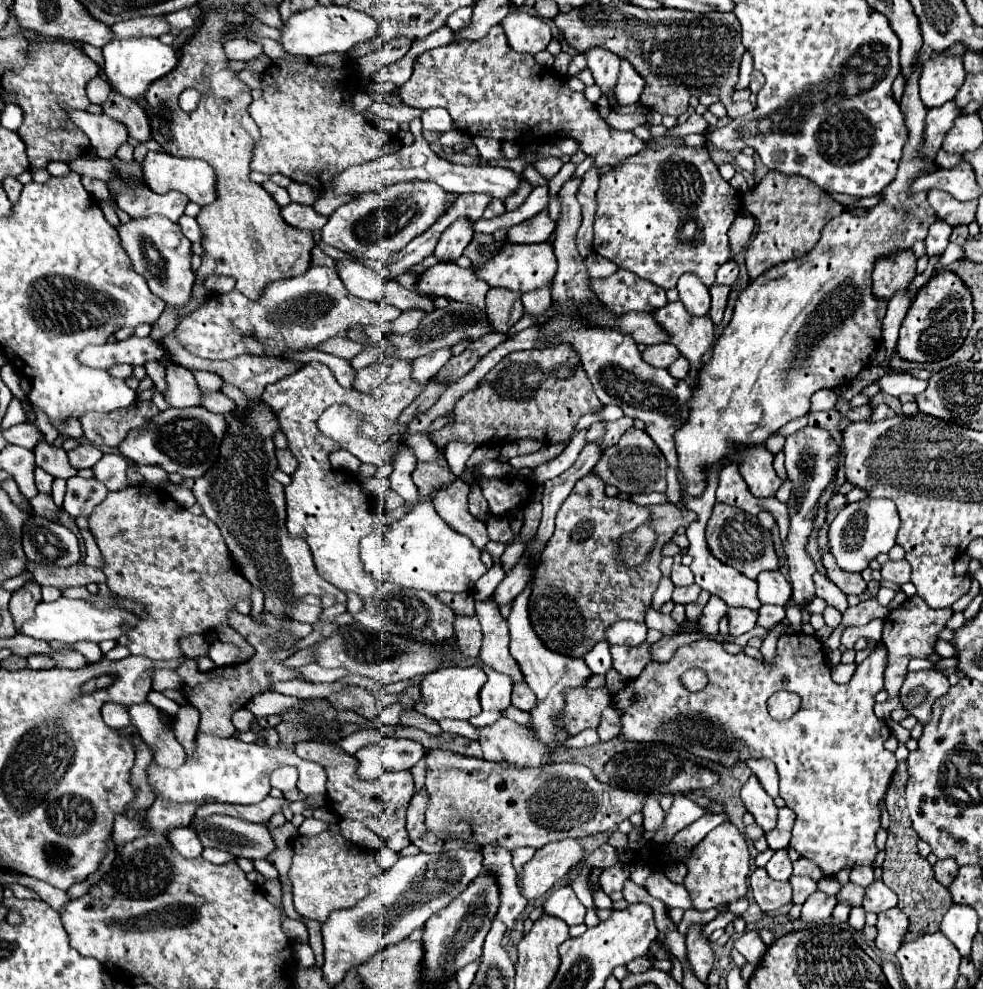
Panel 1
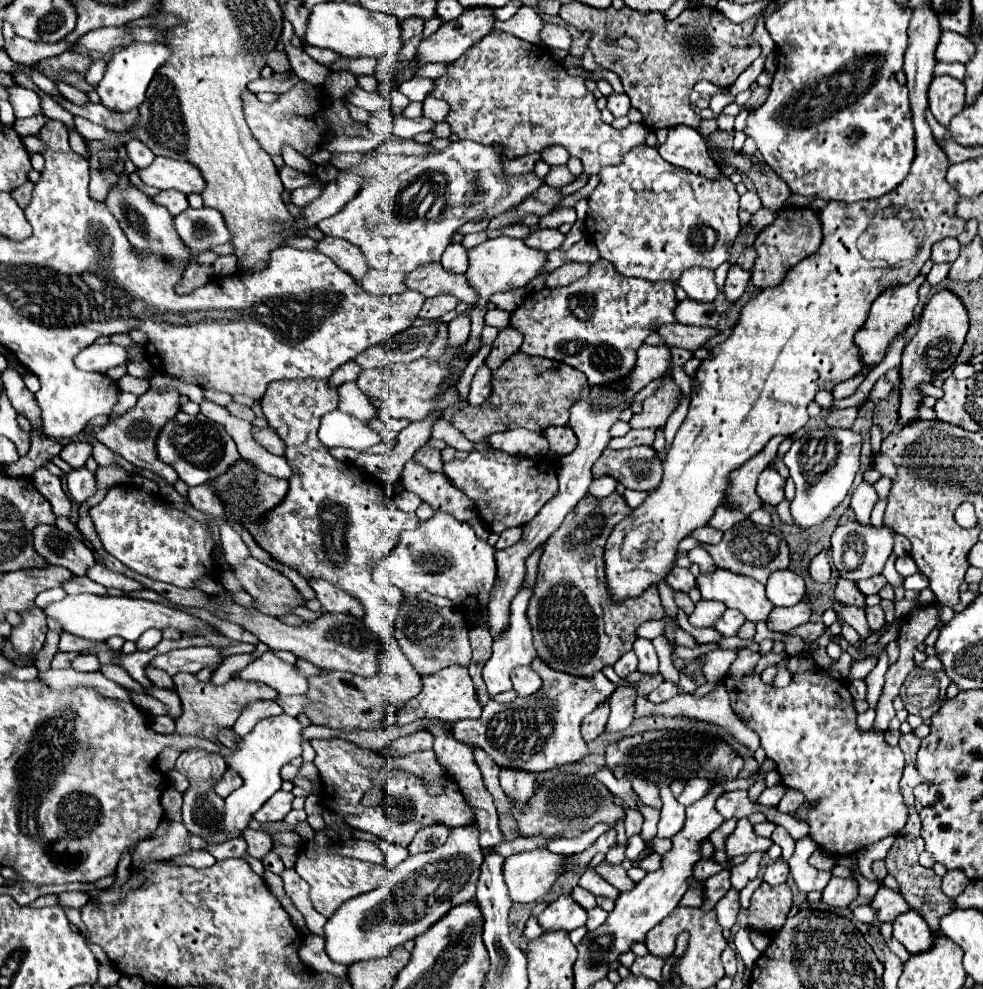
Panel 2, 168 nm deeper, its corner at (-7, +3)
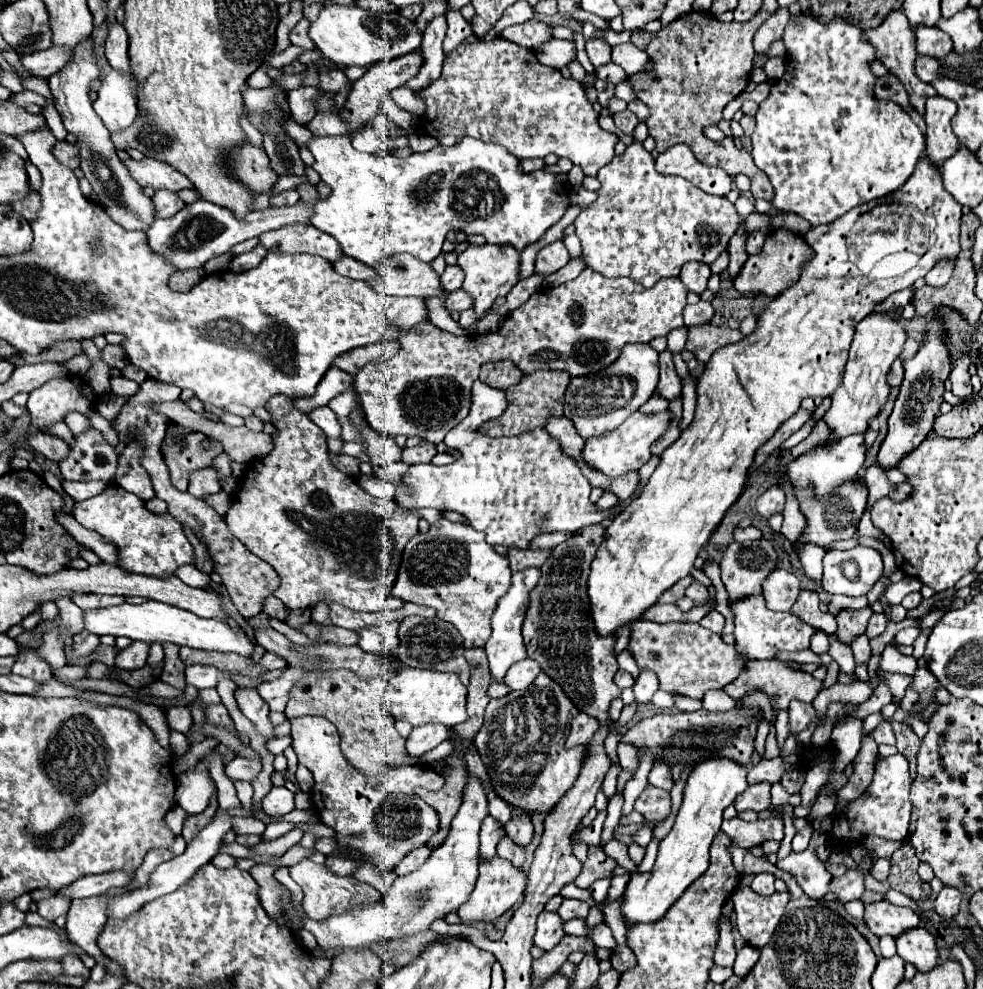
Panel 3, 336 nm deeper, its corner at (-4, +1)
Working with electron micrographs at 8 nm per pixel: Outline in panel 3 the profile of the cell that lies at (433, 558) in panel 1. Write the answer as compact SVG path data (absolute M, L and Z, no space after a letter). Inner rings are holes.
M440 518L434 522L428 530L428 534L416 534L404 548L402 552L402 566L398 568L396 584L392 594L402 598L404 602L414 602L422 606L430 606L438 612L438 618L452 622L462 638L464 646L484 646L486 640L490 638L490 620L494 614L494 608L498 606L498 600L510 590L512 580L510 580L510 566L508 558L498 554L486 540L484 534L474 530L468 524L454 524L446 518Z

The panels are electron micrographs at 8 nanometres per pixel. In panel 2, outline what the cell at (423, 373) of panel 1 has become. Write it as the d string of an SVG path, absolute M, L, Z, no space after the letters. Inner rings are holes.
M457 316L455 320L449 322L449 344L451 346L459 346L469 338L469 330L471 330L471 320L467 316Z

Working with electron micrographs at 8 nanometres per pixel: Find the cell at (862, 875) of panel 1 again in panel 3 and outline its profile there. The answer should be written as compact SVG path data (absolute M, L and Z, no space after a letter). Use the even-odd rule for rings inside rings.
M876 858L876 860L872 862L870 874L872 874L876 880L886 880L888 874L890 874L890 860L886 860L886 858Z

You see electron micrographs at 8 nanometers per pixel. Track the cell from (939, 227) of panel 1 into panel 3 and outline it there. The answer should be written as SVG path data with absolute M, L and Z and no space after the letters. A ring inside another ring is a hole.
M942 258L942 260L938 260L936 264L934 264L934 268L926 274L926 284L930 284L930 286L944 286L948 280L950 280L950 276L952 276L952 270L954 270L954 260L950 262L950 258Z

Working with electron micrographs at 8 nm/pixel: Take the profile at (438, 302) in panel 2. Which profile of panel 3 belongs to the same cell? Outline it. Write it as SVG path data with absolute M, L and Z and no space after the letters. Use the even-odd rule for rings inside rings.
M456 290L456 292L448 294L444 304L446 304L448 312L462 312L462 310L470 308L470 296L464 294L464 290Z

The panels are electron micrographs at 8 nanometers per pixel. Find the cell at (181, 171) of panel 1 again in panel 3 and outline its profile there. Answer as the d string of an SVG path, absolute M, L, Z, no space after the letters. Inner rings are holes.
M144 158L140 162L136 160L126 160L124 162L126 168L130 170L130 174L134 176L134 180L146 188L146 186L152 186L156 190L160 188L166 188L166 190L172 190L172 192L180 192L184 188L194 188L194 184L184 176L180 174L178 170L174 170L170 164L164 164L160 160L154 160L154 158Z

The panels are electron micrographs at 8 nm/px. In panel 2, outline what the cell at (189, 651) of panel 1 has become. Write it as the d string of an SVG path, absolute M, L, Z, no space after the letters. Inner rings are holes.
M75 576L75 578L71 578L69 582L63 584L63 590L65 590L67 594L83 594L83 592L87 592L87 594L97 594L97 596L105 596L105 594L107 594L107 588L105 588L105 586L89 580L87 576L81 576L81 578Z

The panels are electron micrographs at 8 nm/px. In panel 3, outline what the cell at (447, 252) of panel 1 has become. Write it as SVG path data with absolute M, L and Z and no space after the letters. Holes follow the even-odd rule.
M454 264L454 266L446 266L444 274L440 276L440 282L442 282L442 286L444 286L448 292L454 292L454 290L458 290L458 288L462 286L462 278L464 278L462 268Z

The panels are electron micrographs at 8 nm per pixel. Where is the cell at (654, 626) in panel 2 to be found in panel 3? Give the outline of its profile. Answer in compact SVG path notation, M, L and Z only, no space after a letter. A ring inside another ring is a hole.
M624 648L624 650L618 654L618 666L620 666L622 670L630 672L634 678L638 676L638 666L636 666L636 660L634 660L630 648Z

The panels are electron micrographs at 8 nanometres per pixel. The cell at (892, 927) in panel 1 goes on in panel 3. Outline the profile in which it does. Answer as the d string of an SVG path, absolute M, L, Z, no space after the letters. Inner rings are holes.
M922 926L902 932L896 938L896 946L898 946L898 956L904 962L914 964L922 972L932 970L938 964L936 942L930 936L930 932L926 928L922 928Z

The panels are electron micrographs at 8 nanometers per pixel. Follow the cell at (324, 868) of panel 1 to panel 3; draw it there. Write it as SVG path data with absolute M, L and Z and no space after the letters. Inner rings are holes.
M302 860L294 866L290 866L290 878L302 886L302 890L304 890L302 906L304 906L308 918L312 918L312 920L326 920L330 914L340 914L342 910L348 910L348 906L352 906L354 902L382 898L382 894L374 886L360 882L354 876L336 876L334 872L330 872L328 866L316 864L312 860Z

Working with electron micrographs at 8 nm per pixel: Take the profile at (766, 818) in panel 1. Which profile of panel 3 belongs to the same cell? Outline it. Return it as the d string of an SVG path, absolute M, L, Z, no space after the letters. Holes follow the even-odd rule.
M815 830L809 847L804 852L790 852L784 860L778 860L776 864L780 870L790 872L810 898L822 898L828 892L828 884L832 880L832 874L824 868L815 850L826 841L825 834Z

